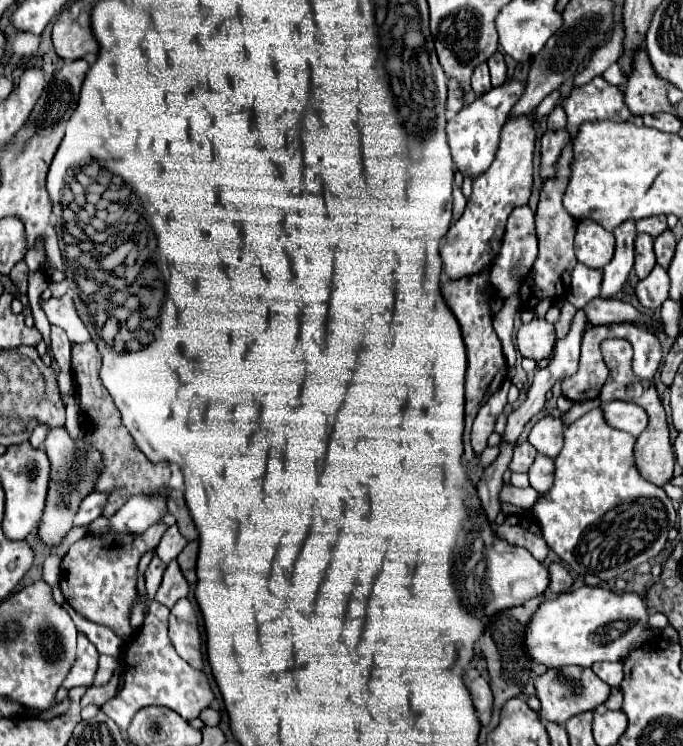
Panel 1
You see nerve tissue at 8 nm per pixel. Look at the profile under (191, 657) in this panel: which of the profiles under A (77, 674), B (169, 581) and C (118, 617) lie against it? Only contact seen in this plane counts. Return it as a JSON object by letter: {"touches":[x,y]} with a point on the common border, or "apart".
{"A":"apart","B":{"touches":[176,601]},"C":"apart"}

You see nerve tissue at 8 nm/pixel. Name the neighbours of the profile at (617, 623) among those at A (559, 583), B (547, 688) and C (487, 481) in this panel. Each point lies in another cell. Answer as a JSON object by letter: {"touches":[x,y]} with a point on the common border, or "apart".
{"A":{"touches":[558,593]},"B":{"touches":[569,665]},"C":"apart"}

